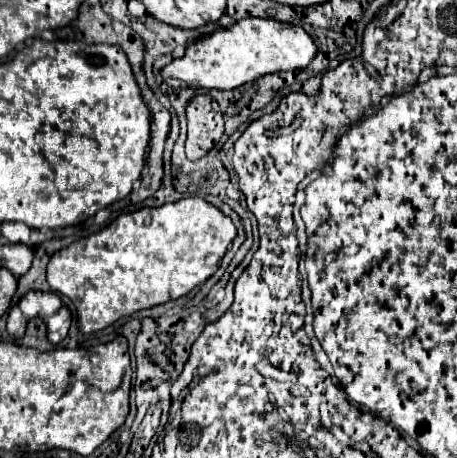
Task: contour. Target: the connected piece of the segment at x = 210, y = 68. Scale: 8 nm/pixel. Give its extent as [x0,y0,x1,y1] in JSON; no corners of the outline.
[161,18,317,90]

